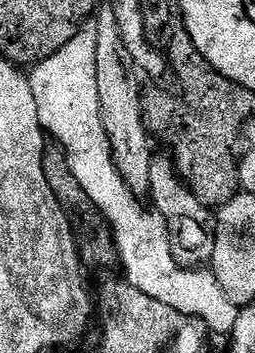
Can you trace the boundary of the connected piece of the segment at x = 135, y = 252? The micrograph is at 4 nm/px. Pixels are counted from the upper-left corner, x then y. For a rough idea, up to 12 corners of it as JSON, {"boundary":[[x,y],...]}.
{"boundary":[[97,20],[29,70],[43,130],[106,217],[125,280],[211,334],[239,306],[176,263],[100,119]]}

